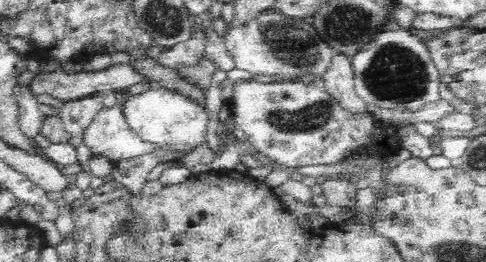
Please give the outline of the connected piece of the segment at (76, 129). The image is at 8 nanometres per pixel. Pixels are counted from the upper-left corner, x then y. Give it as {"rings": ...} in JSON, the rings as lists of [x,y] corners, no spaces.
{"rings":[[[92,94],[80,100],[64,101],[64,104],[59,108],[60,117],[64,121],[64,127],[69,134],[69,141],[78,148],[84,140],[84,130],[88,128],[88,124],[94,120],[94,117],[100,109],[103,108],[104,94]]]}

